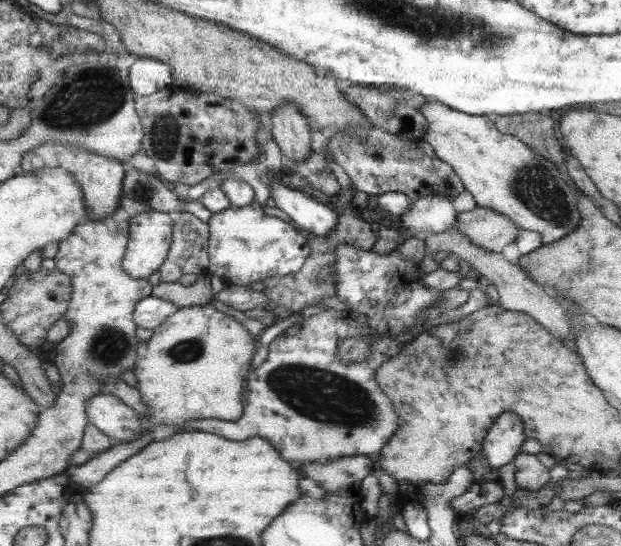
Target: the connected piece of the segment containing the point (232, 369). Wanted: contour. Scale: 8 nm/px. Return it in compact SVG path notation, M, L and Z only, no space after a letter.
M211 304L203 306L192 306L180 308L177 313L163 320L161 325L153 330L153 335L148 340L140 340L138 347L138 359L135 362L135 369L132 373L137 377L137 391L141 393L141 401L147 405L147 414L145 418L153 425L149 431L153 431L155 427L171 427L173 433L184 431L184 424L187 421L195 419L213 419L221 422L235 422L243 416L243 403L241 403L241 393L243 393L243 383L245 383L245 375L251 369L251 359L255 353L255 341L253 337L245 331L245 327L235 321L233 316L226 315L221 311L217 311Z

